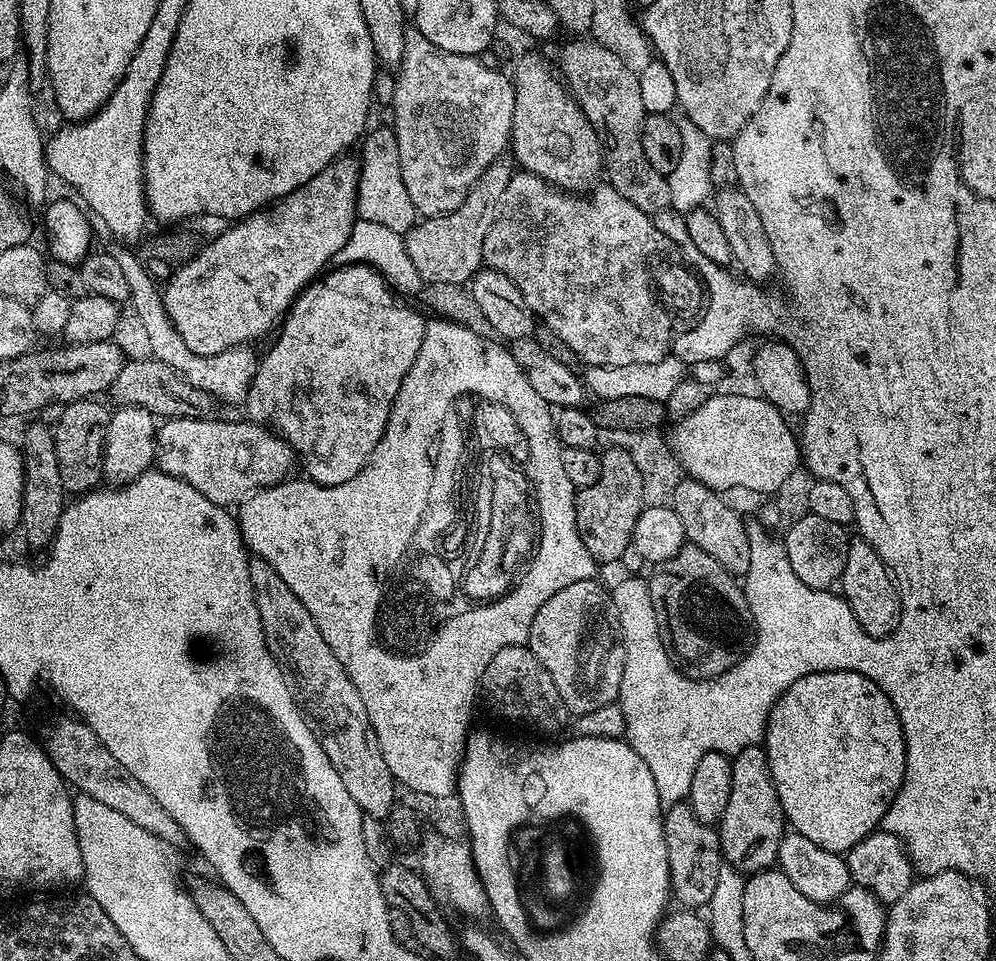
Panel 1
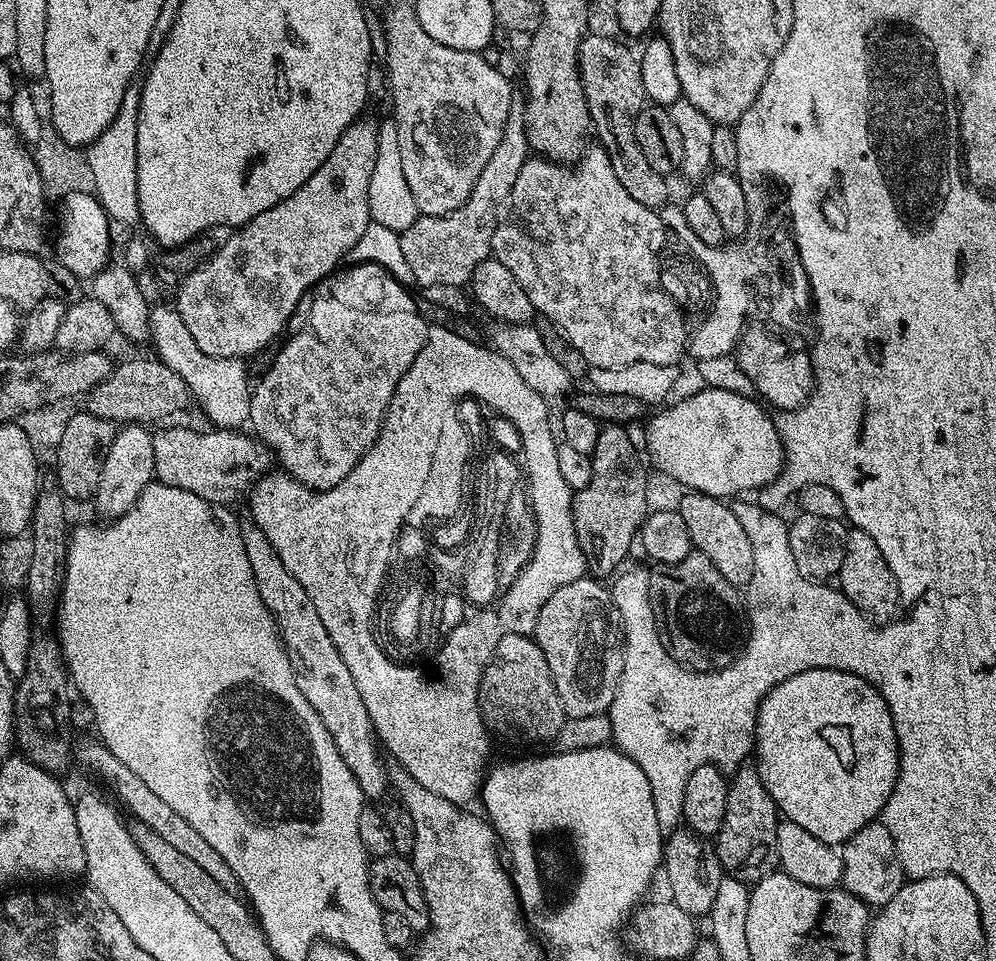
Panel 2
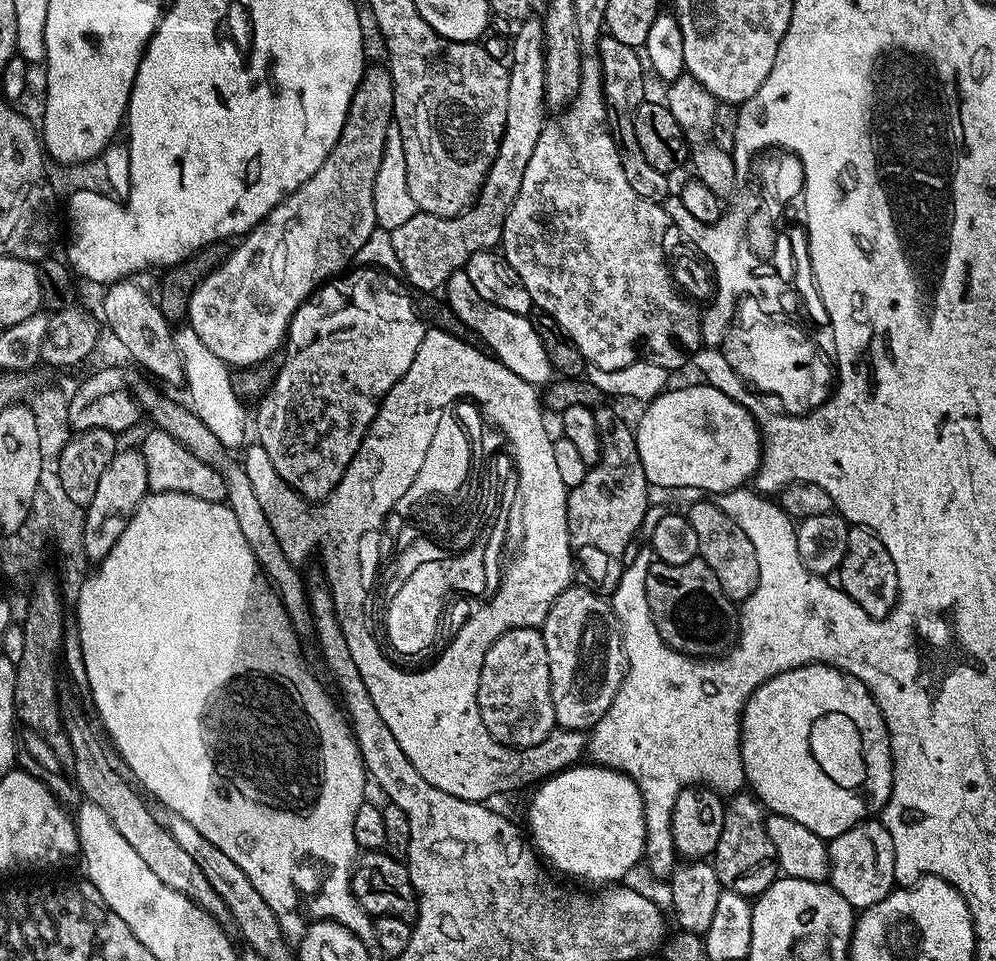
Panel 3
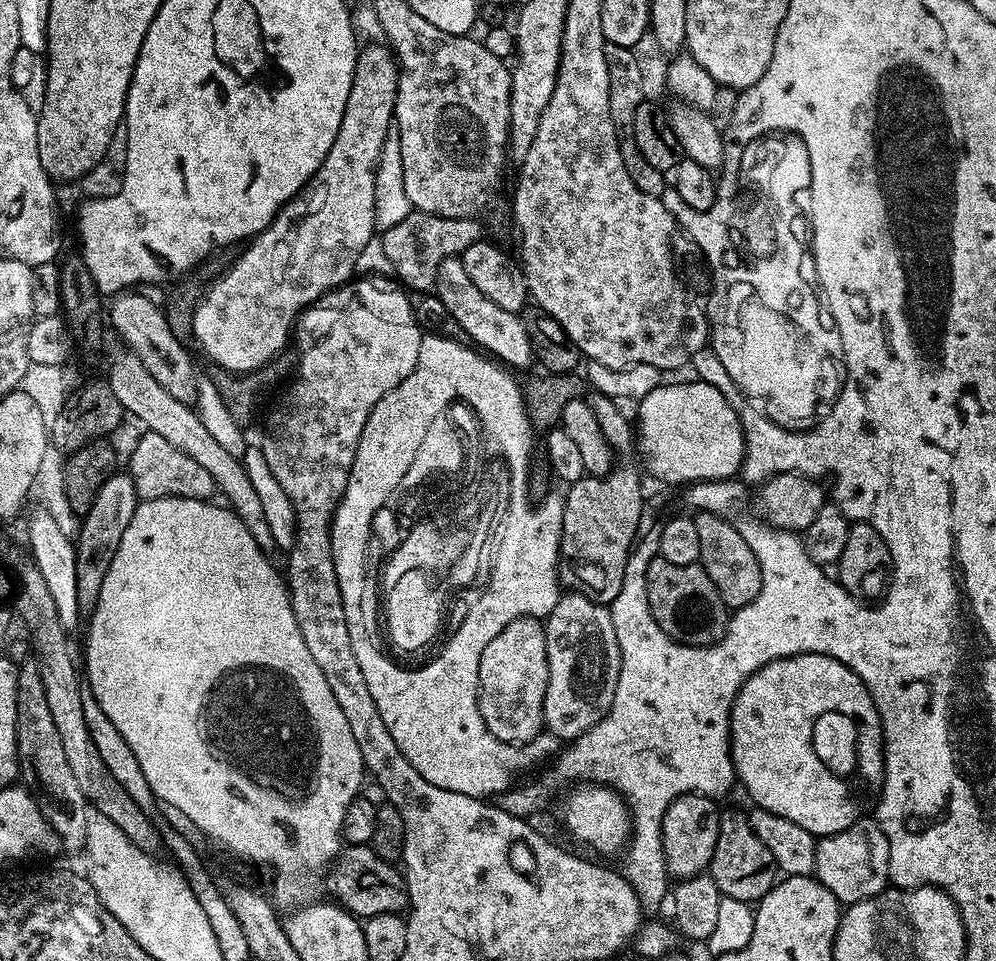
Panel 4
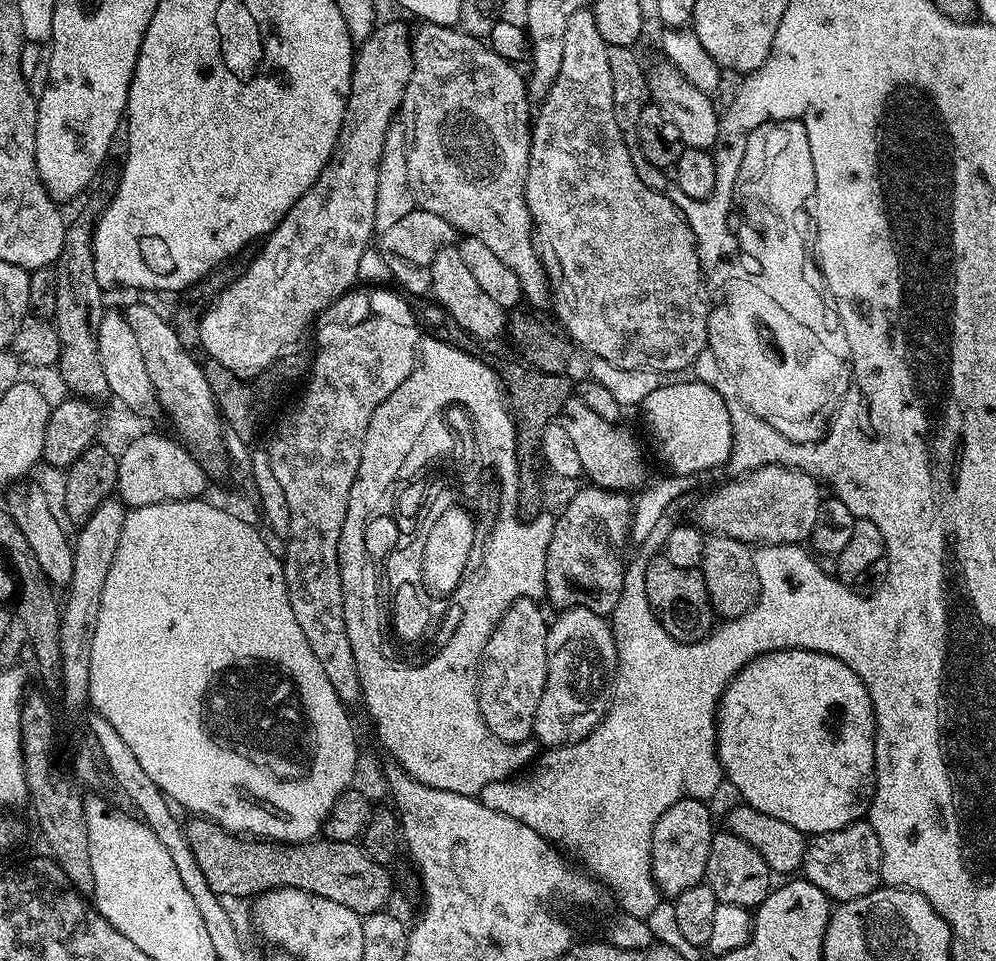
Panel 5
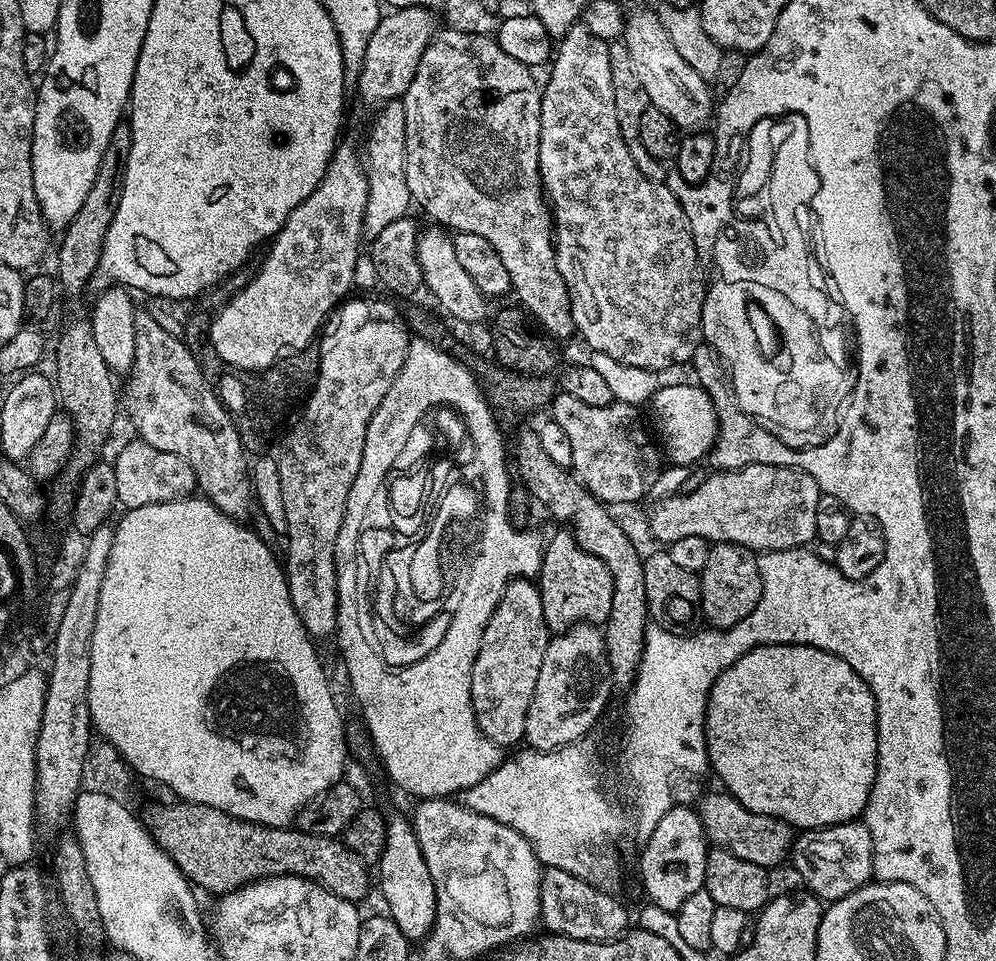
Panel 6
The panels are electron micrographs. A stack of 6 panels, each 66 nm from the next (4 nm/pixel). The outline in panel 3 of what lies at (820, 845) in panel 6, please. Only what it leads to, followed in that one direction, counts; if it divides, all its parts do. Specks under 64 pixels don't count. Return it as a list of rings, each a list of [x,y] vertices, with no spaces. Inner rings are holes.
[[[869,818],[860,824],[850,826],[846,834],[838,834],[838,838],[827,841],[828,846],[828,879],[850,906],[863,910],[874,906],[874,902],[882,902],[886,894],[897,887],[894,878],[894,838],[890,838],[890,830],[886,830],[883,822]]]

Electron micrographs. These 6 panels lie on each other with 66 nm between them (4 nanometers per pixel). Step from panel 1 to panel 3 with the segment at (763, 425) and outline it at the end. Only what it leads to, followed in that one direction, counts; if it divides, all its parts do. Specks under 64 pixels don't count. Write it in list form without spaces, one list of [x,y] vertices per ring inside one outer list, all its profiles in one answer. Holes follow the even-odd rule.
[[[703,382],[695,383],[685,388],[672,386],[661,392],[643,405],[644,413],[634,424],[638,458],[642,458],[642,470],[649,485],[658,488],[694,486],[703,494],[719,494],[745,487],[760,469],[762,437],[756,417],[745,405],[722,394],[722,390],[714,390],[714,386]]]

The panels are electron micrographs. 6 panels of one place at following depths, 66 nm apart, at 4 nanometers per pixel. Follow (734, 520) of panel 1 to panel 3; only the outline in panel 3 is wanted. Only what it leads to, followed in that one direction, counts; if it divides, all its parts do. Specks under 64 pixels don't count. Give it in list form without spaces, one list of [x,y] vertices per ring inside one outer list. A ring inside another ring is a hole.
[[[708,498],[690,506],[686,515],[690,526],[694,526],[694,534],[698,534],[699,559],[704,560],[710,570],[714,570],[718,586],[722,586],[724,593],[734,602],[750,598],[758,586],[758,563],[753,543],[746,538],[745,531]]]

